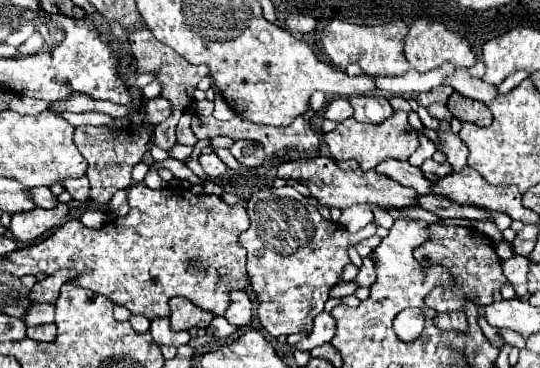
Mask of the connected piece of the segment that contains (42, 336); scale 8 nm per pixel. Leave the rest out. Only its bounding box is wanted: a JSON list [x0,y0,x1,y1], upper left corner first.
[27,324,57,342]

